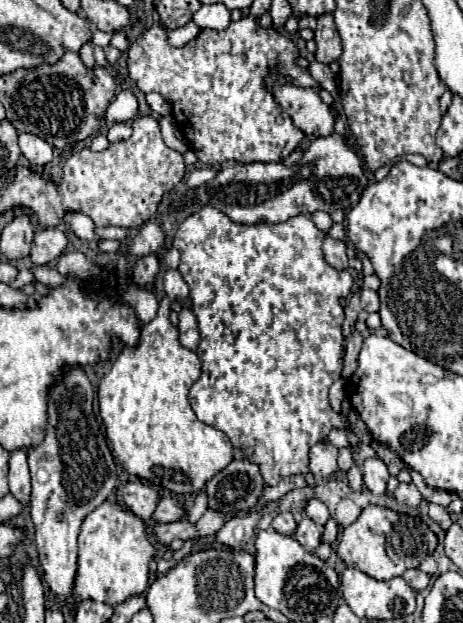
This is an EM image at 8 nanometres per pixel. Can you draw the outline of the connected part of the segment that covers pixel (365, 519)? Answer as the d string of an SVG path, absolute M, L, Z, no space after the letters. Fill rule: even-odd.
M374 504L366 506L362 510L362 514L358 516L358 520L342 530L336 554L346 562L346 566L354 566L354 568L362 570L364 574L368 574L368 576L372 576L376 580L392 580L392 578L396 578L398 568L386 554L386 536L398 522L400 522L400 514L396 514L394 510L374 506ZM378 514L382 514L382 518Z

